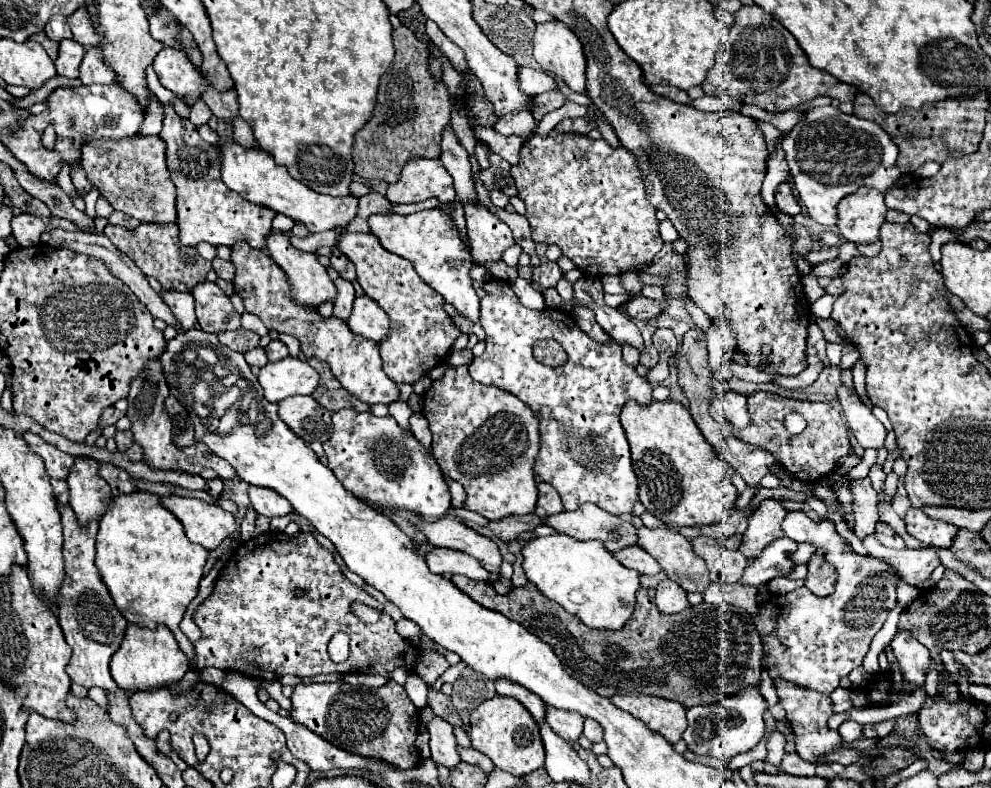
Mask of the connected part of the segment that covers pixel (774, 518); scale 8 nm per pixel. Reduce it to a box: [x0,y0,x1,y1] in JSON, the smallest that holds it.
[739,499,788,558]

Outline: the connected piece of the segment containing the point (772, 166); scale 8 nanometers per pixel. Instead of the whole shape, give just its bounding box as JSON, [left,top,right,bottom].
[761,148,789,208]

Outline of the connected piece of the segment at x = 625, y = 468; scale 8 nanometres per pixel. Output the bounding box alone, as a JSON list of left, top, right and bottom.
[469,280,653,516]

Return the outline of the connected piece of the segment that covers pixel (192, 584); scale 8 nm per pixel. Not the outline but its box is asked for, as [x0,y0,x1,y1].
[95,494,207,630]

